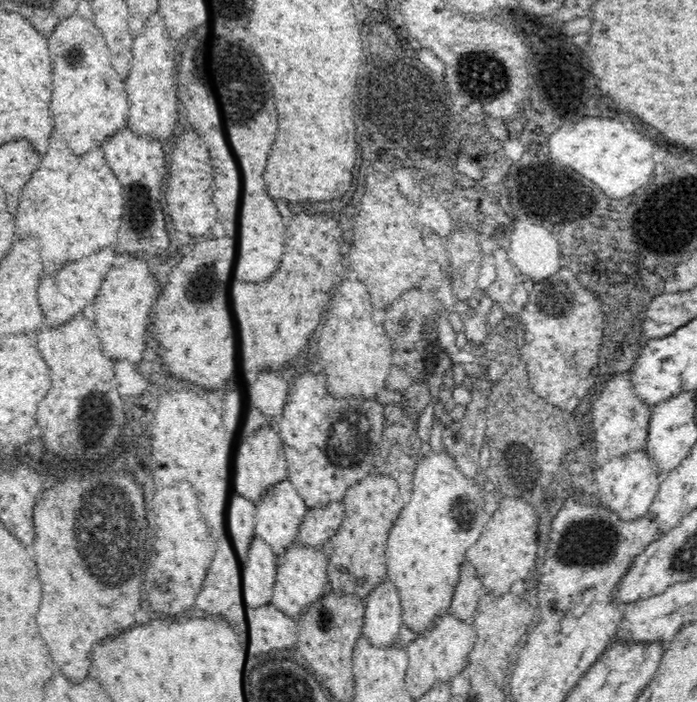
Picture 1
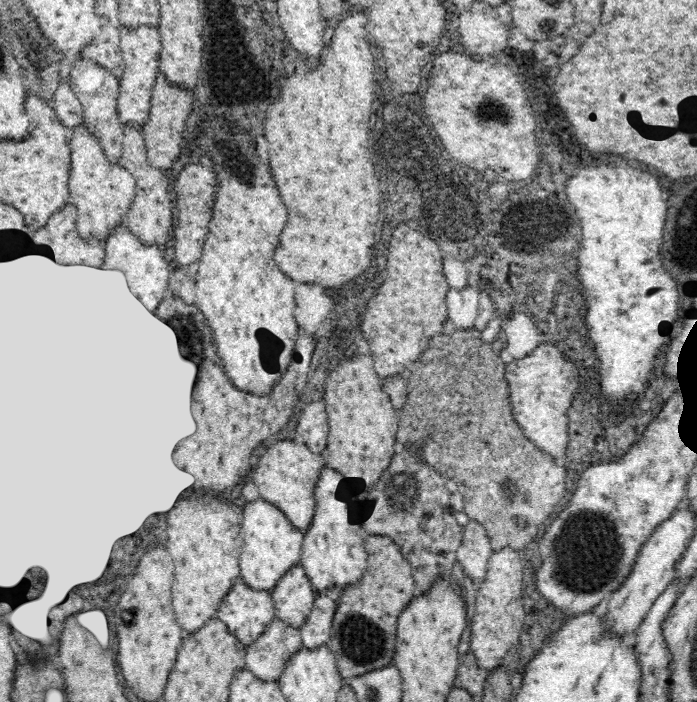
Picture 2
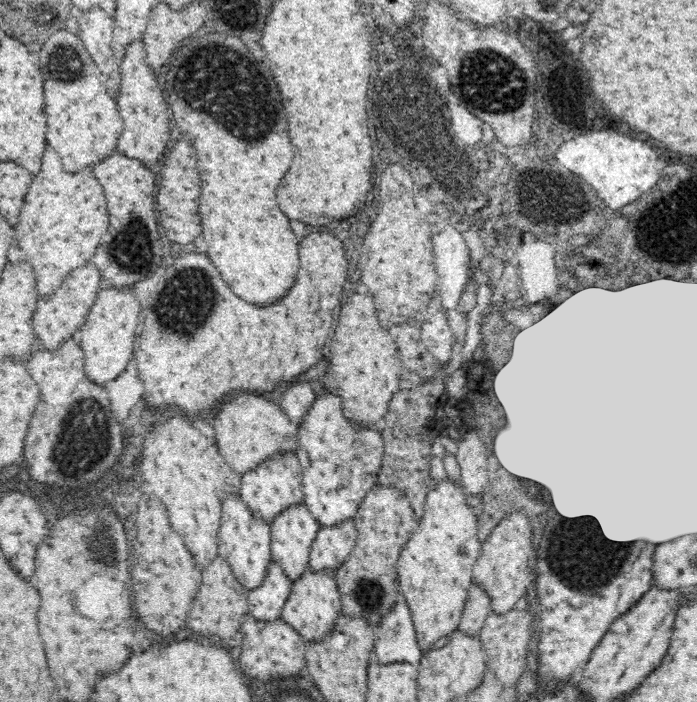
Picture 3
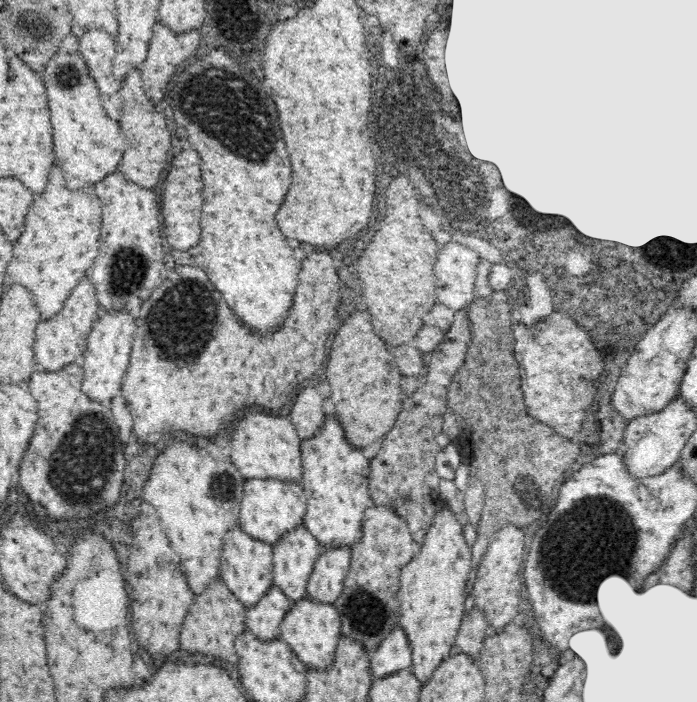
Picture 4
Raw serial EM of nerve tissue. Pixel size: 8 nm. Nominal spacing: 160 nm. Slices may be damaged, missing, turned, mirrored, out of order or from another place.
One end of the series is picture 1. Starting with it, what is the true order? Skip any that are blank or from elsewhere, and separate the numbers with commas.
1, 3, 4, 2

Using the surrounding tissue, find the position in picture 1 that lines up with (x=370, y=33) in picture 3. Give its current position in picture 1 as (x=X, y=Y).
(x=358, y=34)

